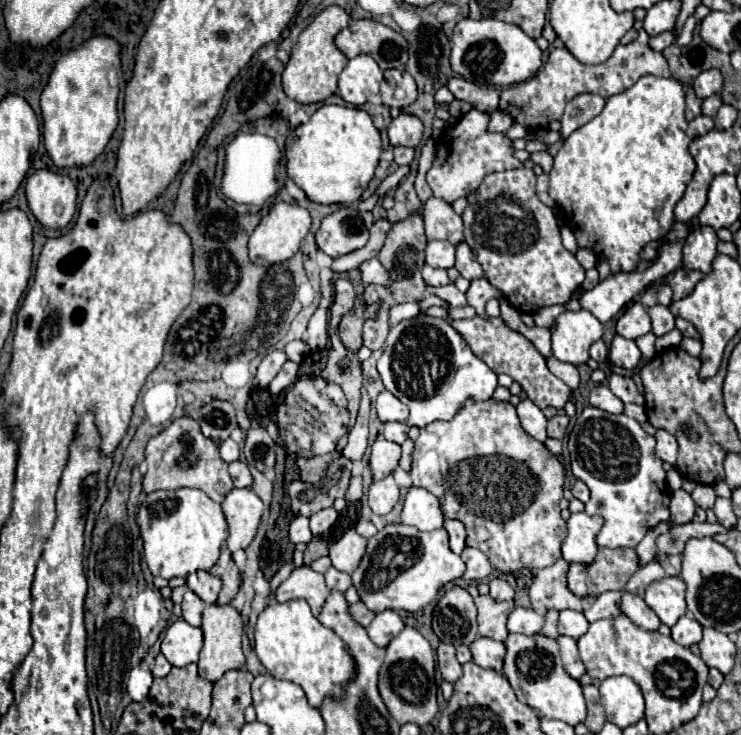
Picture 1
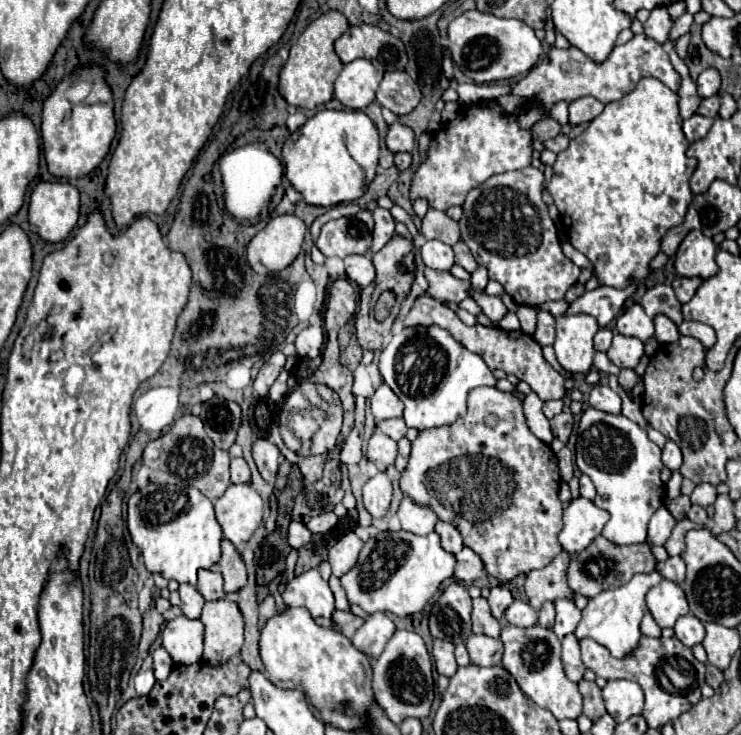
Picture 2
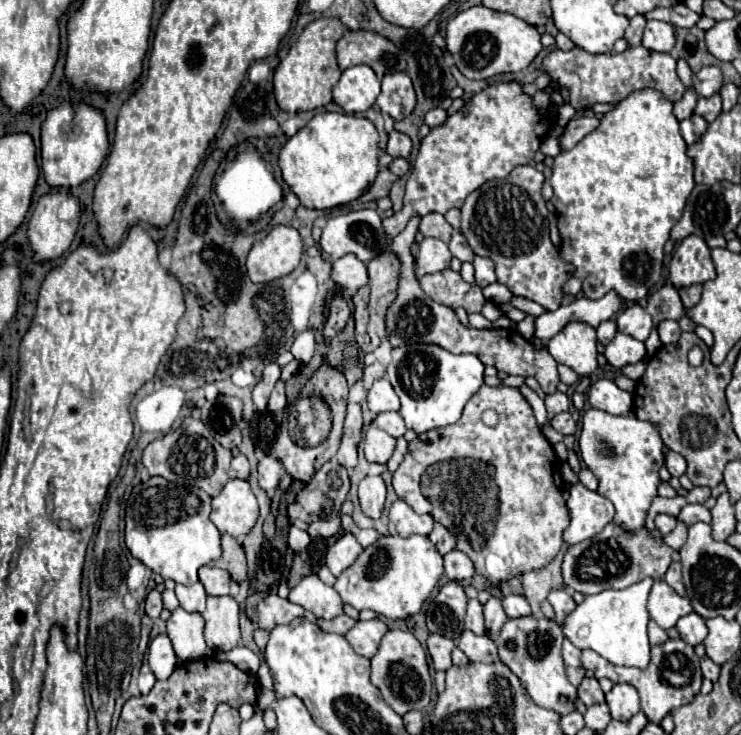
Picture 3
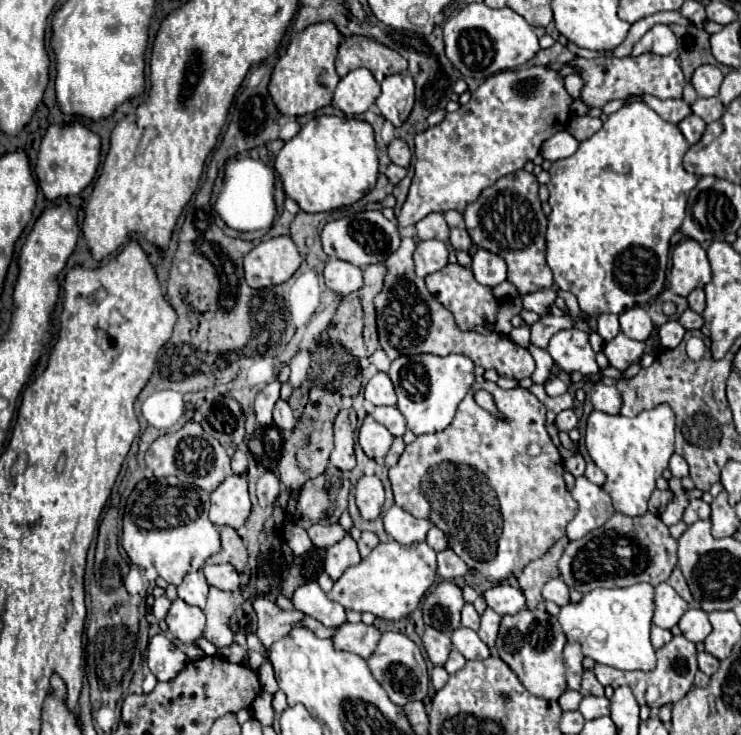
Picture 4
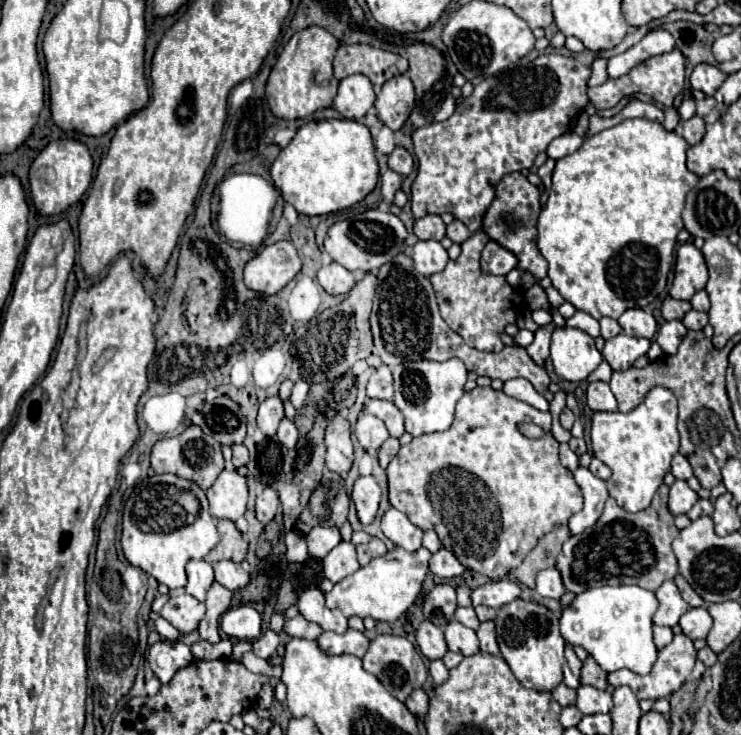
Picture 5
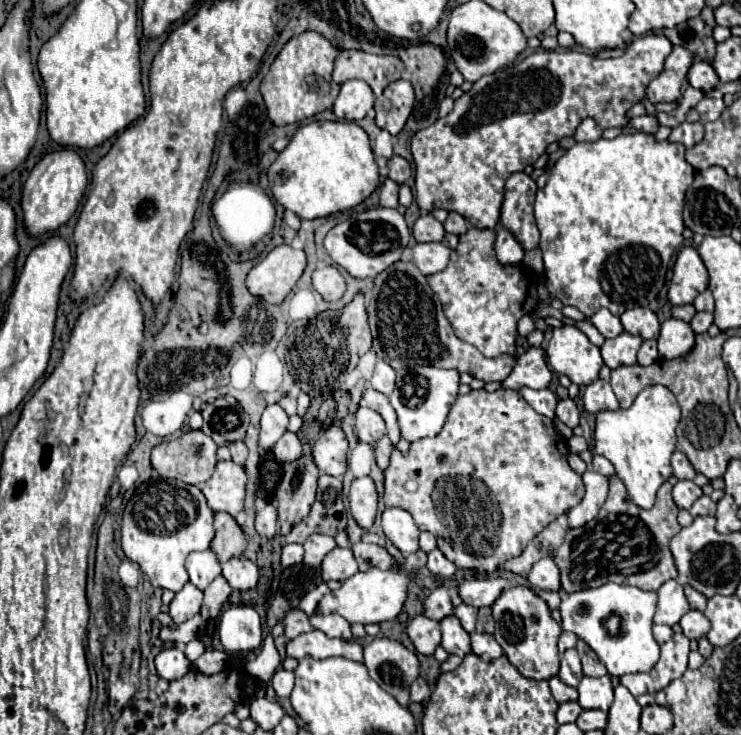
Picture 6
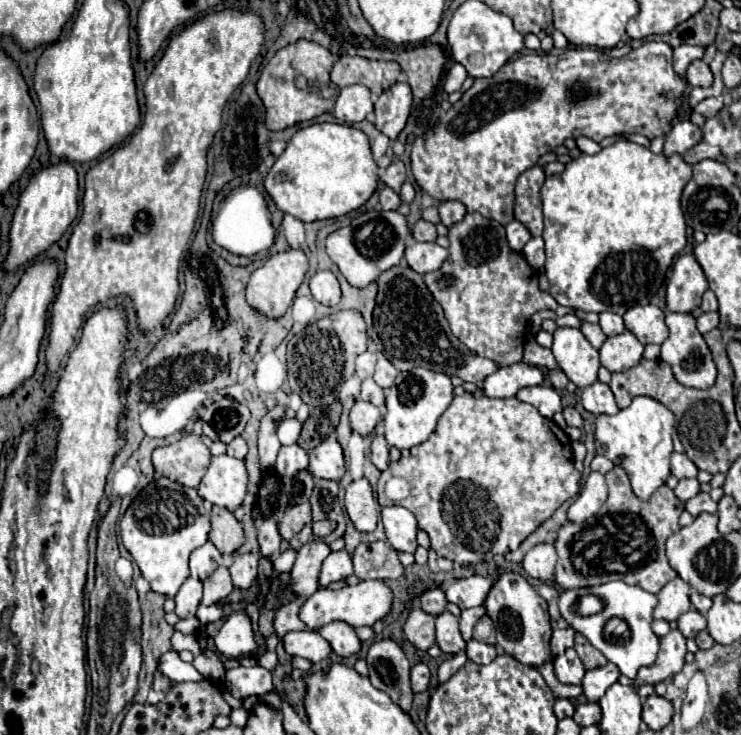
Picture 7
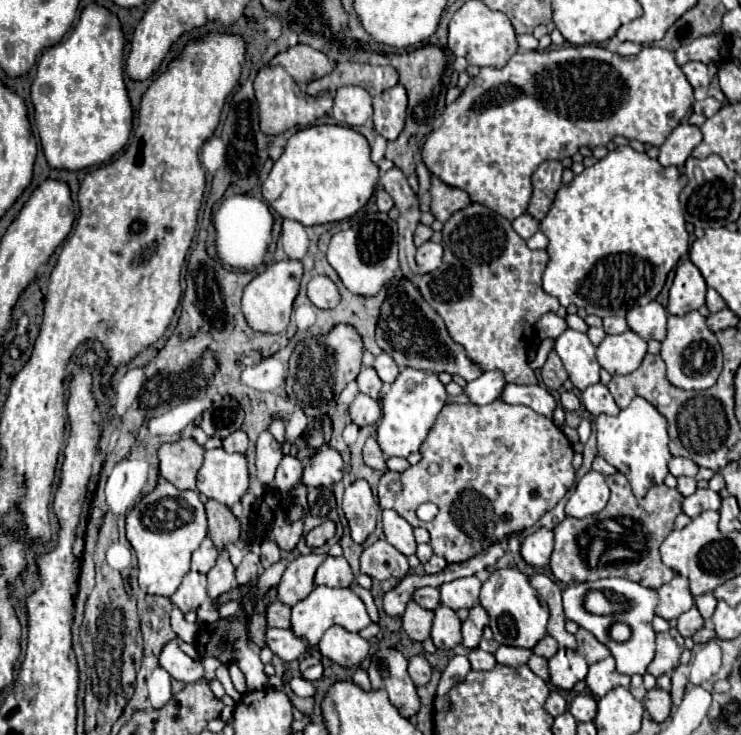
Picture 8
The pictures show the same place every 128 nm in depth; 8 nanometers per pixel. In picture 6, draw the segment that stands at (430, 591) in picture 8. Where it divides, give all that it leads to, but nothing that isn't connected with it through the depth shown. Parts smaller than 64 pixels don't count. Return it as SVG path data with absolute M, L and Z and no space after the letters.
M438 586L426 600L424 600L424 616L430 620L440 622L442 618L452 614L452 600L448 596L446 586Z

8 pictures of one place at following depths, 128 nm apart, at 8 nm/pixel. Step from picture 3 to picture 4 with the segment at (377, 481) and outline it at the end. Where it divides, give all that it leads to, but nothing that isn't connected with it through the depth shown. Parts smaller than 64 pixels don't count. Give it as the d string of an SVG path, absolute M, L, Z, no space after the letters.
M362 476L356 484L356 504L364 520L376 520L384 506L384 488L378 476Z

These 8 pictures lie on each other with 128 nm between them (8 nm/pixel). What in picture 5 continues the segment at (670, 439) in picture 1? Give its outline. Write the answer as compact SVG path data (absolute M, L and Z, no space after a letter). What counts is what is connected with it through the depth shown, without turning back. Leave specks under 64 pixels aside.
M676 454L672 458L672 474L678 478L678 480L688 480L692 478L692 466L690 462L682 456L682 454Z

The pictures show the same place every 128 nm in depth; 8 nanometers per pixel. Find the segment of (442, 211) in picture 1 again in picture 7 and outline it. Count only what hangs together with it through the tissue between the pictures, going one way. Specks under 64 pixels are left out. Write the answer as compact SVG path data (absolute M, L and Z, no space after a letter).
M418 220L412 228L412 236L418 240L418 242L434 242L436 240L436 226L432 222L426 222L426 220Z

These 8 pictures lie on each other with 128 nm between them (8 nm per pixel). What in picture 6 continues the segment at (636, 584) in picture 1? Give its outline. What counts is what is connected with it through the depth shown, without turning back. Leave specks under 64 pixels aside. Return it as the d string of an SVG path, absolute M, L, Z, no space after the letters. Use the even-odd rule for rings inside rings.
M604 584L600 588L580 590L562 598L562 630L574 632L584 640L608 668L612 676L622 676L630 672L650 672L660 658L656 652L658 642L652 636L652 616L656 612L656 592L646 592L628 584ZM610 616L620 616L620 632L610 634L606 620Z

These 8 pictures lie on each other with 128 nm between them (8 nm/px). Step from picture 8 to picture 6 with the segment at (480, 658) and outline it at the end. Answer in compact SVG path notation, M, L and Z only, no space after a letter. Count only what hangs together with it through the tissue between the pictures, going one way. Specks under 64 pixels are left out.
M474 632L472 634L472 652L486 662L502 656L500 644L494 640L492 634L486 634L486 632Z

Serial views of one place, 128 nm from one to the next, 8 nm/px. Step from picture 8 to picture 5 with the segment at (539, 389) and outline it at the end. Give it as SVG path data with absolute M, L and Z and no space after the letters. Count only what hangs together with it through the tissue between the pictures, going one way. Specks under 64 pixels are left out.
M512 378L512 380L504 382L504 392L508 396L514 396L518 400L524 400L524 402L532 404L538 410L548 410L548 400L542 394L538 394L534 390L534 386L524 378Z

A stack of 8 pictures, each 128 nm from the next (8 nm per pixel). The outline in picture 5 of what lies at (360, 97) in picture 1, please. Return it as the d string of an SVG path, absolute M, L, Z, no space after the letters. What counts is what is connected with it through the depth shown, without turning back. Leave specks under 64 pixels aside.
M346 76L334 98L334 108L350 120L360 120L374 106L374 88L366 76Z

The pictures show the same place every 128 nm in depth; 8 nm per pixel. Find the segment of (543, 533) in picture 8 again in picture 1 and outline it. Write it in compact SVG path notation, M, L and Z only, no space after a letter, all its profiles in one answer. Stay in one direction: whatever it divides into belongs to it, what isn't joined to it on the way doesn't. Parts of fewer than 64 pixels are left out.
M574 610L560 612L560 622L558 622L560 634L566 634L566 636L572 636L578 640L580 636L584 636L584 632L588 632L588 626L590 624L582 612L574 612Z

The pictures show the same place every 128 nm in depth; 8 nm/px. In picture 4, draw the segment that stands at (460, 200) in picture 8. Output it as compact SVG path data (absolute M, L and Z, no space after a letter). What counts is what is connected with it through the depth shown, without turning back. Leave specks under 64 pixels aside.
M452 228L450 230L450 244L454 250L464 250L468 252L472 246L472 240L464 228Z

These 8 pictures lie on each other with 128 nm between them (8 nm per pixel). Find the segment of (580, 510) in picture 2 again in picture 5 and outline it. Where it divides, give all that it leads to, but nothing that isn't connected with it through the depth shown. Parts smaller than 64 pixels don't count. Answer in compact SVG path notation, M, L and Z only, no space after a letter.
M578 468L574 472L574 480L582 490L584 508L570 518L568 528L572 534L580 534L592 524L596 524L596 520L602 516L604 502L608 500L608 490L606 490L606 482L596 478L588 468Z

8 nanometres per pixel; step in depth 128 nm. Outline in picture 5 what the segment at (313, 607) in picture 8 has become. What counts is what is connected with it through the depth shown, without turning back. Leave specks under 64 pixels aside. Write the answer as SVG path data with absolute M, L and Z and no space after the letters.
M402 548L388 550L384 556L378 556L370 560L368 566L358 568L354 574L346 576L334 588L326 594L326 606L328 608L340 608L346 618L350 616L372 616L374 620L394 622L398 620L418 598L422 584L428 576L428 560L430 552L426 548L420 548L416 552L406 552Z

